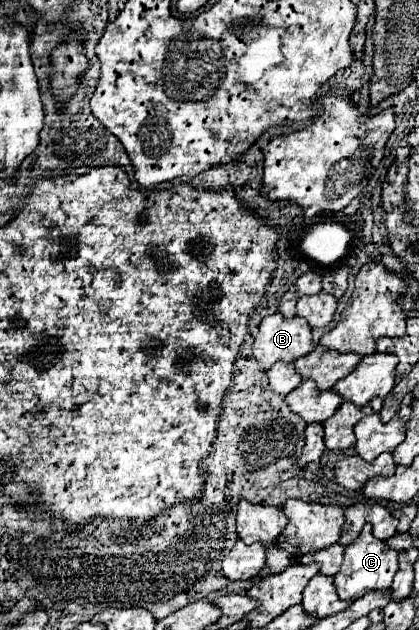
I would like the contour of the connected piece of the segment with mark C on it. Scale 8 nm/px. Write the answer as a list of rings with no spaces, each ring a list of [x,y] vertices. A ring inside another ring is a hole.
[[[365,524],[361,534],[357,536],[357,540],[345,548],[345,558],[343,558],[341,570],[333,576],[337,594],[339,594],[341,600],[357,600],[359,596],[365,596],[371,590],[391,588],[391,582],[393,582],[393,576],[395,576],[397,568],[399,568],[397,552],[389,550],[389,546],[385,542],[377,540],[371,534],[369,524]]]

